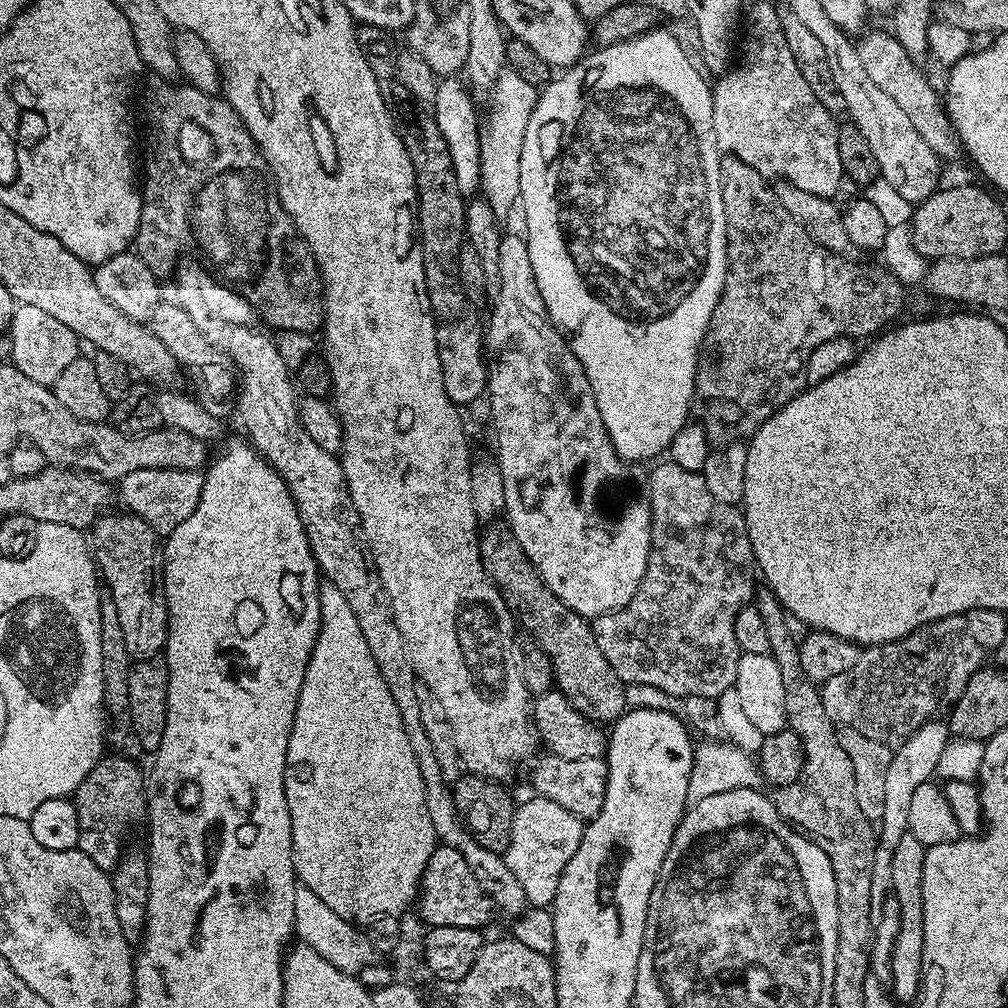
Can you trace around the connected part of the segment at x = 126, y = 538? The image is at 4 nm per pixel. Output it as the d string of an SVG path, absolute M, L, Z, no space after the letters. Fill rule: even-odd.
M131 514L112 515L102 515L92 523L90 548L103 583L104 580L108 583L107 595L118 606L118 622L122 622L122 638L128 655L133 661L145 660L161 655L168 642L168 607L164 601L158 534L142 518Z

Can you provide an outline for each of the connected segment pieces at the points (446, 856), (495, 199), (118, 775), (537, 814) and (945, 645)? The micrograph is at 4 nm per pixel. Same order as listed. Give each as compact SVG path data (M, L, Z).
M437 843L434 854L430 854L430 862L426 862L414 908L415 911L420 911L428 928L466 926L484 930L492 920L492 912L494 913L492 899L484 893L482 886L478 886L478 878L474 878L470 866L466 866L466 858L462 858L454 846L442 843Z
M511 70L500 73L488 100L488 117L485 115L480 129L480 191L479 195L494 210L497 218L505 218L517 207L520 199L520 171L522 170L522 142L530 114L536 105L537 85L518 78Z
M105 755L82 778L74 793L78 810L78 842L76 847L94 866L105 870L115 868L126 851L124 839L128 831L146 816L146 776L132 760L124 756Z
M533 795L525 804L517 803L512 814L510 842L503 852L506 866L526 892L529 905L534 908L548 908L552 899L558 894L558 882L574 858L574 850L584 837L585 821L580 820L570 810L550 802L546 798Z
M963 615L947 616L900 640L865 647L853 668L830 678L820 688L822 706L826 706L833 724L858 730L874 742L899 746L923 724L939 717L940 711L951 709L985 656L966 630Z

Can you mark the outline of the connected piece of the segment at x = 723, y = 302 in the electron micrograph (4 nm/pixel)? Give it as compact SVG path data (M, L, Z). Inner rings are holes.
M725 155L720 161L720 185L722 186L722 202L726 214L726 238L728 239L728 269L726 270L726 282L722 286L722 294L718 298L718 306L714 306L714 314L710 314L708 329L704 335L704 341L700 347L700 360L696 363L696 385L692 395L694 416L698 423L704 427L708 435L709 445L723 446L729 442L744 442L751 438L769 418L786 402L790 402L805 387L804 366L807 364L810 354L822 342L830 342L839 336L849 338L861 338L860 336L875 337L885 331L893 322L901 319L900 311L904 308L905 285L898 282L892 273L883 266L871 268L868 264L855 264L855 259L847 256L839 256L830 250L826 250L801 224L794 222L790 214L778 202L775 191L770 187L758 170L746 166L737 156Z

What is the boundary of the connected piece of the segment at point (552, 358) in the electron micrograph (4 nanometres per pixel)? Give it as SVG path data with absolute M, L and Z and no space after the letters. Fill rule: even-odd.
M501 235L498 246L498 274L495 279L500 283L496 292L496 305L492 308L492 321L486 324L486 356L487 356L487 396L492 403L492 420L500 429L496 432L496 452L494 459L500 468L502 486L505 487L505 508L507 523L510 525L514 538L522 546L526 558L536 568L544 584L570 610L579 616L595 618L608 612L617 612L634 598L642 578L646 574L648 555L652 549L652 507L648 501L648 477L639 463L620 459L614 450L610 438L606 434L606 426L602 422L602 414L598 414L598 402L594 402L594 390L590 390L590 382L578 362L578 358L568 347L568 341L560 331L550 323L548 311L544 308L542 294L538 290L538 282L534 278L534 266L530 266L530 250L528 241L523 235Z

